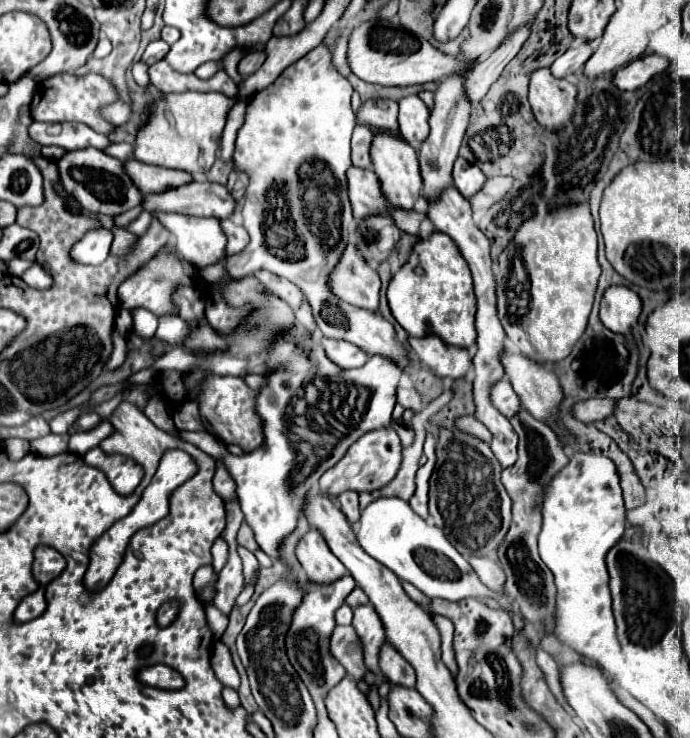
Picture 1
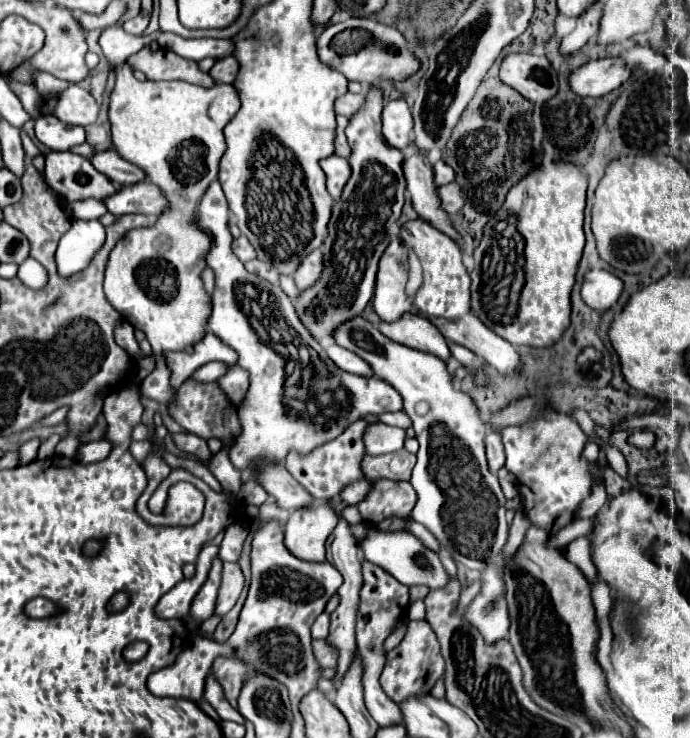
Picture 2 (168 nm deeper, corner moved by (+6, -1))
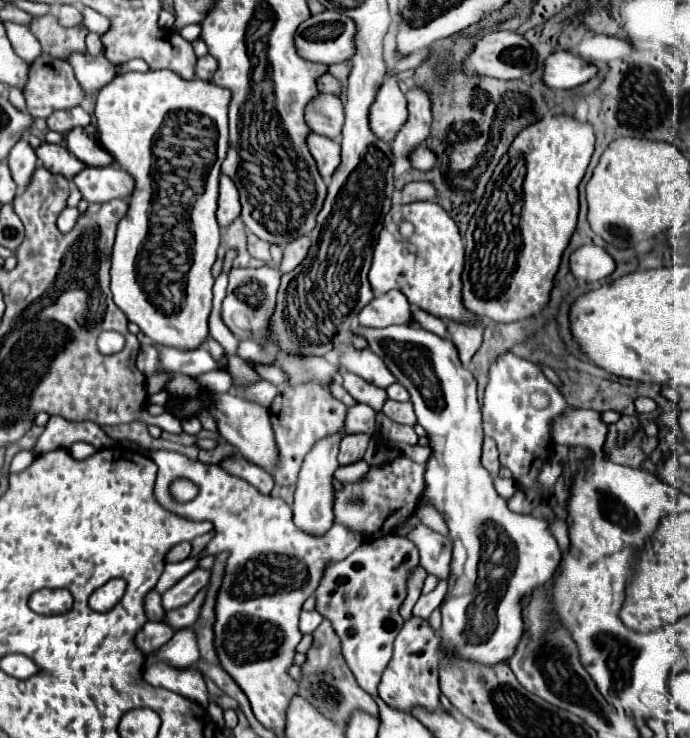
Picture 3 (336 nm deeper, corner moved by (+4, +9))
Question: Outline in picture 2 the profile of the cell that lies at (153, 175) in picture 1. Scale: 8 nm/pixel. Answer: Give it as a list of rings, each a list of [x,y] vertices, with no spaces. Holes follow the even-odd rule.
[[[98,151],[92,159],[92,165],[102,171],[110,181],[118,185],[128,185],[128,183],[138,183],[140,179],[146,179],[144,171],[140,171],[136,165],[120,159],[116,151]]]

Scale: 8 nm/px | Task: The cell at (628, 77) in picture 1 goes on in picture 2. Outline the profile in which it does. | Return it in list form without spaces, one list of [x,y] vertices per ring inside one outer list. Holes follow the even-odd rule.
[[[596,59],[570,73],[570,87],[582,97],[602,97],[618,89],[632,77],[632,69],[622,59]]]

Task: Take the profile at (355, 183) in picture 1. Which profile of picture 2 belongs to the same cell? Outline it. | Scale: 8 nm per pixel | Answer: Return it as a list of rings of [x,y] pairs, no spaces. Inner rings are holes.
[[[332,155],[328,159],[320,161],[324,173],[326,173],[326,187],[334,201],[340,201],[344,183],[348,183],[348,175],[352,175],[352,169],[348,167],[346,159],[340,159],[338,155]]]

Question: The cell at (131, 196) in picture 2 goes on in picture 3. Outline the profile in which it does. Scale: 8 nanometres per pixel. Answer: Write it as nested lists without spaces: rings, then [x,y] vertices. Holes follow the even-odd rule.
[[[114,165],[86,167],[72,177],[72,183],[88,203],[106,203],[116,197],[126,199],[134,187],[132,177]]]

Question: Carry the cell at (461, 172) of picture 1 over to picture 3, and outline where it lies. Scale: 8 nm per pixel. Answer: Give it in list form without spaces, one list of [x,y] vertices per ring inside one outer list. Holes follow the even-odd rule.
[[[418,145],[406,159],[414,169],[420,169],[420,171],[432,169],[436,163],[436,155],[426,145]]]

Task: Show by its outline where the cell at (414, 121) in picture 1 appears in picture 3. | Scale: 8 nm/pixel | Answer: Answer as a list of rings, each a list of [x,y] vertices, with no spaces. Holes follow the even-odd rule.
[[[388,77],[378,89],[376,99],[370,107],[370,129],[374,129],[374,135],[378,139],[391,144],[406,117],[408,117],[406,97],[400,91],[396,79]]]

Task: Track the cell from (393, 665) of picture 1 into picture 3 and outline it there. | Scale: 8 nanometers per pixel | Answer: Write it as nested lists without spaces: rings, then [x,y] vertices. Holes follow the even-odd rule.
[[[412,617],[400,629],[394,641],[394,653],[384,669],[382,681],[378,685],[380,699],[398,711],[412,711],[414,707],[424,707],[426,711],[440,709],[440,687],[438,687],[438,637],[424,619]]]

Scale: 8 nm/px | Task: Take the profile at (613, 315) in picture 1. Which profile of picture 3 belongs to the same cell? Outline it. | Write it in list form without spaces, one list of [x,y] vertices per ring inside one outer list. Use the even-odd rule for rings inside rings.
[[[582,245],[570,255],[570,271],[582,281],[602,281],[614,271],[614,259],[598,245]]]

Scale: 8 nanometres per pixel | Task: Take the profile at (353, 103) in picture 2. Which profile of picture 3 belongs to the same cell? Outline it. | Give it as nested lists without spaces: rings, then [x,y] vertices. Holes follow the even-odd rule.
[[[324,73],[322,77],[318,77],[318,91],[338,95],[342,91],[342,83],[336,77],[332,77],[330,73]]]

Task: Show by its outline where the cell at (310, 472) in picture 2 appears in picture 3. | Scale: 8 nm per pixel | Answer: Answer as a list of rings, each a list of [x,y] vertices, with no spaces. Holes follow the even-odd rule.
[[[308,381],[308,383],[288,385],[280,389],[268,411],[274,429],[274,441],[278,445],[278,457],[282,457],[282,461],[278,461],[278,469],[270,469],[270,475],[276,485],[288,487],[296,483],[304,455],[310,451],[314,441],[342,429],[346,417],[346,405],[334,399],[330,391],[318,385],[316,381]]]

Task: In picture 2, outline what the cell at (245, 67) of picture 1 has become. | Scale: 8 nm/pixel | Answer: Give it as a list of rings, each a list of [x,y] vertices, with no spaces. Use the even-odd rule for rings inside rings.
[[[224,57],[216,61],[216,65],[210,69],[210,75],[216,79],[216,83],[234,83],[238,69],[240,63],[236,61],[236,57]]]

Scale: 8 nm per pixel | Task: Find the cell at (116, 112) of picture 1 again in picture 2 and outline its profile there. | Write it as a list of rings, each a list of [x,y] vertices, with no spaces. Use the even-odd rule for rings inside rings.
[[[70,85],[58,99],[58,105],[54,107],[54,117],[68,125],[90,125],[98,119],[100,105],[96,99],[82,87]]]

